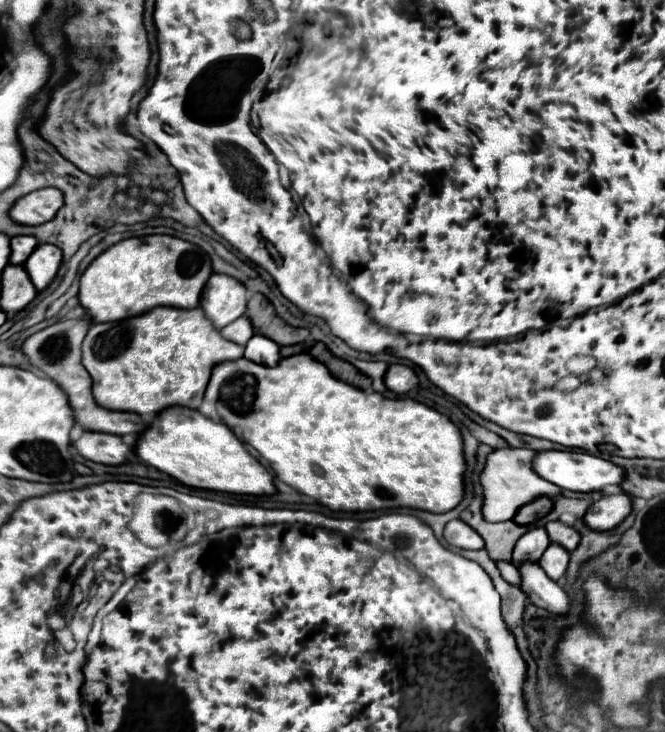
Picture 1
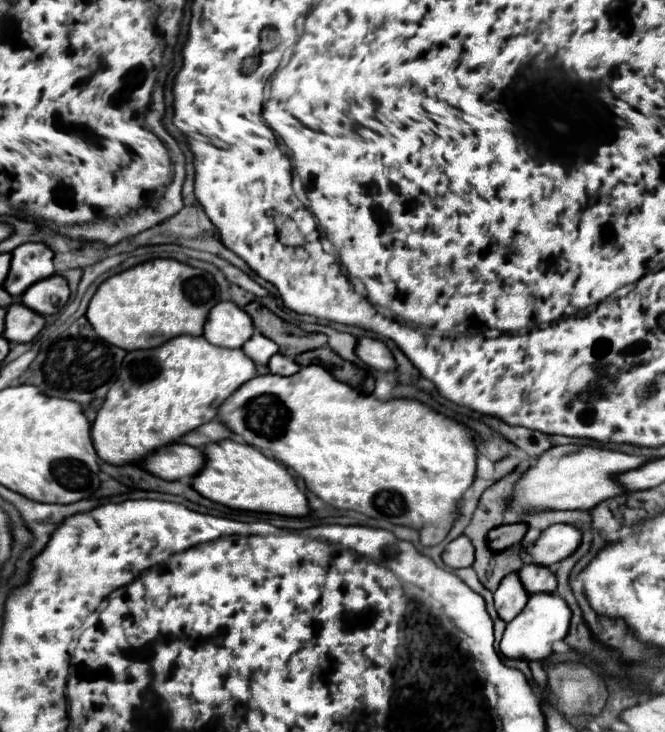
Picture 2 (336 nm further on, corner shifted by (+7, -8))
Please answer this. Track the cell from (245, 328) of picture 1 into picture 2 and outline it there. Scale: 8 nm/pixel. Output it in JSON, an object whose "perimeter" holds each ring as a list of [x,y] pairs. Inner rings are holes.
{"perimeter":[[[255,330],[255,334],[251,336],[251,340],[247,340],[247,344],[243,344],[243,348],[241,348],[255,364],[267,364],[269,362],[269,358],[273,356],[273,354],[277,354],[277,344],[275,342],[271,342],[271,340],[267,340],[263,334],[259,334],[257,330]]]}

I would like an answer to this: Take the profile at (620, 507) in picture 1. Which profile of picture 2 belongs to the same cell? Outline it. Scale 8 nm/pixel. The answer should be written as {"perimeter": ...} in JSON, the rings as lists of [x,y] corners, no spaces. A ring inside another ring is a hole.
{"perimeter":[[[573,524],[549,526],[533,544],[527,546],[527,558],[535,564],[553,566],[571,556],[581,544],[581,530]]]}

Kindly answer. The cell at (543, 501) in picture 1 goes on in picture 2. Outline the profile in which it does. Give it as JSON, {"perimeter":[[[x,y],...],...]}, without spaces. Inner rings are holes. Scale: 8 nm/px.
{"perimeter":[[[515,522],[515,524],[503,524],[499,528],[493,528],[487,536],[489,540],[489,546],[493,552],[501,552],[501,550],[507,550],[515,544],[519,544],[523,540],[527,532],[527,524],[525,522]]]}

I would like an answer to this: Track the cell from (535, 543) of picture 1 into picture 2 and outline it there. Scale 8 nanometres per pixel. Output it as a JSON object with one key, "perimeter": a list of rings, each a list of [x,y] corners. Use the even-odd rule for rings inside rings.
{"perimeter":[[[517,572],[507,574],[501,580],[501,584],[493,596],[495,596],[495,608],[505,622],[511,622],[523,610],[523,606],[527,604],[527,598],[529,598],[523,592],[523,584],[519,584]]]}

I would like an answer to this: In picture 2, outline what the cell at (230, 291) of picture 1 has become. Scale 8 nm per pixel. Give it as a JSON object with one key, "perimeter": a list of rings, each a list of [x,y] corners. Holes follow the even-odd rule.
{"perimeter":[[[217,302],[203,326],[203,336],[223,348],[241,348],[253,334],[253,322],[235,302]]]}

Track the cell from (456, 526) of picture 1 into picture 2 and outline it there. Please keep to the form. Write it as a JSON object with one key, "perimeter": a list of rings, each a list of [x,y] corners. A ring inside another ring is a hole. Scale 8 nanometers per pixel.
{"perimeter":[[[459,536],[455,538],[453,542],[447,544],[445,552],[443,552],[443,562],[449,566],[449,568],[467,568],[473,564],[473,544],[471,540],[467,540],[467,536]]]}

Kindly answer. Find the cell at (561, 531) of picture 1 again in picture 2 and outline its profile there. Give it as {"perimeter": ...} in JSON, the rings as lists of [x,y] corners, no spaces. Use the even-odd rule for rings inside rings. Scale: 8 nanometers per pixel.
{"perimeter":[[[529,562],[519,570],[519,576],[521,576],[521,582],[529,594],[555,592],[555,588],[557,588],[555,572],[549,570],[547,566],[537,566],[537,564]]]}

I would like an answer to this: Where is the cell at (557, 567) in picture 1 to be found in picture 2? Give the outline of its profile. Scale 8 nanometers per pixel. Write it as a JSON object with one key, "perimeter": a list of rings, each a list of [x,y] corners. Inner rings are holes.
{"perimeter":[[[549,592],[529,596],[527,606],[507,624],[499,648],[507,658],[545,660],[553,652],[553,648],[551,648],[553,642],[565,638],[565,634],[569,630],[569,620],[571,620],[571,610],[561,596],[549,594]]]}

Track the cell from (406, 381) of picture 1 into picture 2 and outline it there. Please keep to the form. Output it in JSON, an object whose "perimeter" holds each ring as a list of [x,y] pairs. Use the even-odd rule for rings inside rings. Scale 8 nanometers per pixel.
{"perimeter":[[[361,338],[357,342],[357,356],[369,364],[371,368],[379,370],[379,372],[395,372],[397,370],[397,364],[395,364],[395,358],[393,354],[389,352],[389,348],[379,342],[379,340],[371,340],[371,338]]]}

